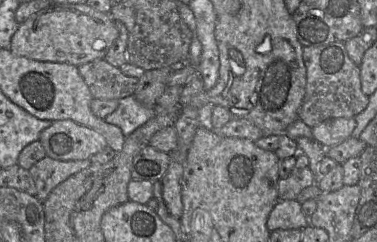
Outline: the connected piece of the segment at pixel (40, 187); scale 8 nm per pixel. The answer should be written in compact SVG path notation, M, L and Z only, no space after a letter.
M46 155L29 169L36 187L35 197L43 204L56 186L91 164L90 159L62 161Z

